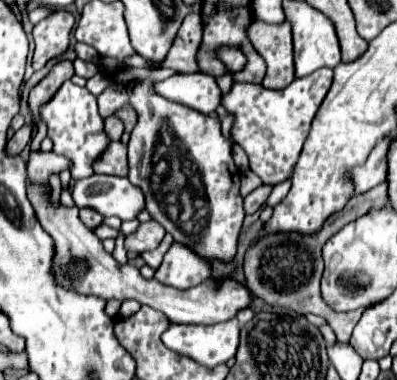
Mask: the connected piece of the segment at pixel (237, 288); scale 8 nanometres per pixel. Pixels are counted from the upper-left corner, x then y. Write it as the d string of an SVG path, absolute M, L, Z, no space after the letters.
M28 181L28 199L36 211L38 221L46 227L46 233L54 237L56 255L54 255L54 275L60 285L66 289L78 289L78 293L90 293L102 299L134 299L140 305L148 305L166 315L170 323L218 323L228 321L236 311L250 305L252 297L244 285L234 279L208 279L188 291L170 289L168 285L158 283L156 279L144 279L140 271L126 263L120 265L110 253L104 251L102 241L94 235L92 229L82 225L78 217L78 207L64 207L52 199L52 189L46 185L34 185Z

